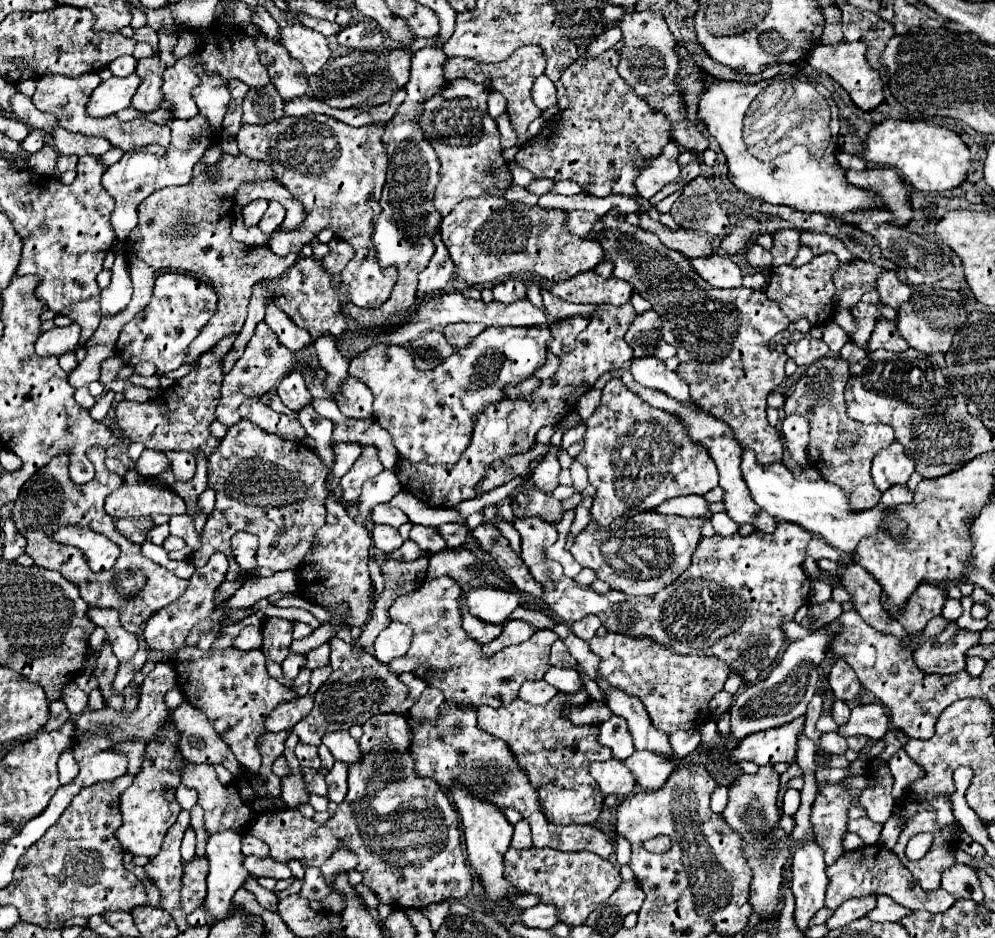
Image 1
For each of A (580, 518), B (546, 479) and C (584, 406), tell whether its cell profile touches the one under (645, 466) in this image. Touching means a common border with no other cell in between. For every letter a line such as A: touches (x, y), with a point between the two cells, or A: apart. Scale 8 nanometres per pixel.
A: touches (590, 510)
B: apart
C: touches (596, 408)

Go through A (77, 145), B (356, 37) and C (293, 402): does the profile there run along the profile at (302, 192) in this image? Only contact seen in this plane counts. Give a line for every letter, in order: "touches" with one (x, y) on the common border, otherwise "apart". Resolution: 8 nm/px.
A: apart
B: apart
C: apart

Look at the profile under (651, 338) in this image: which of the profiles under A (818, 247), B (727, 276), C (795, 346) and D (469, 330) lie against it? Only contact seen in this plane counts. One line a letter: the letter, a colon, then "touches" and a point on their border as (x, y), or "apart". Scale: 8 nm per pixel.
A: apart
B: apart
C: apart
D: apart

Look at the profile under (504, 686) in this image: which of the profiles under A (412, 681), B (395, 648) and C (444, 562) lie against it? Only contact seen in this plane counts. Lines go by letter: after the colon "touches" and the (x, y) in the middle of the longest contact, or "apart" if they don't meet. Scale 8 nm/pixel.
A: touches (415, 675)
B: touches (410, 642)
C: touches (447, 576)

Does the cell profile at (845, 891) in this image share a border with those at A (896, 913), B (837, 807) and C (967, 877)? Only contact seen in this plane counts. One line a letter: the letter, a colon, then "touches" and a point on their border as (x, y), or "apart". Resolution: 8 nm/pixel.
A: touches (894, 900)
B: touches (836, 859)
C: touches (948, 892)

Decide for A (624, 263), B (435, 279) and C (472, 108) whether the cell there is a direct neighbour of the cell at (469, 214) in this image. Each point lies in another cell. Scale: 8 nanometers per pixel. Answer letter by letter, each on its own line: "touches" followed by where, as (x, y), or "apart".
A: touches (599, 244)
B: touches (448, 252)
C: touches (472, 197)

